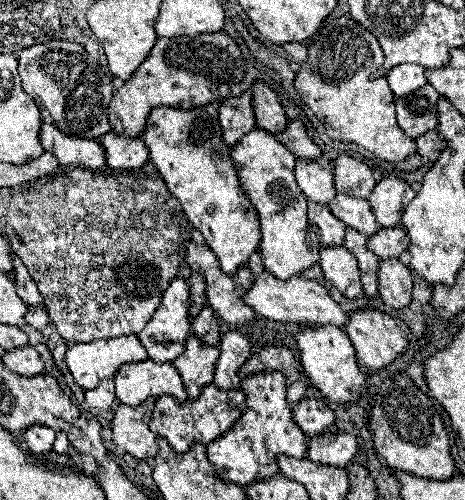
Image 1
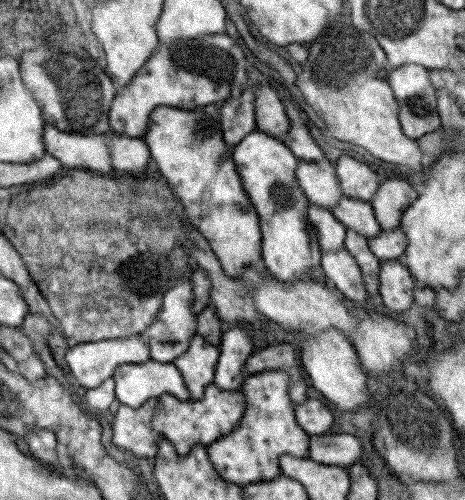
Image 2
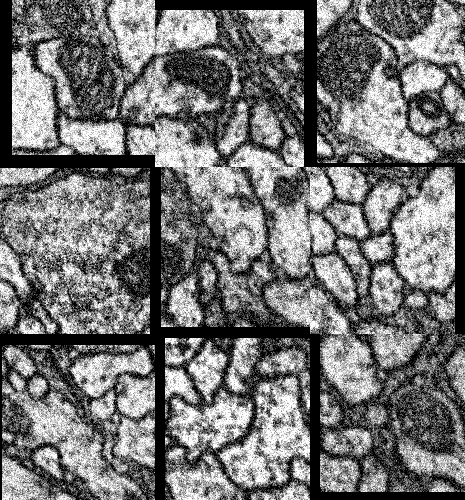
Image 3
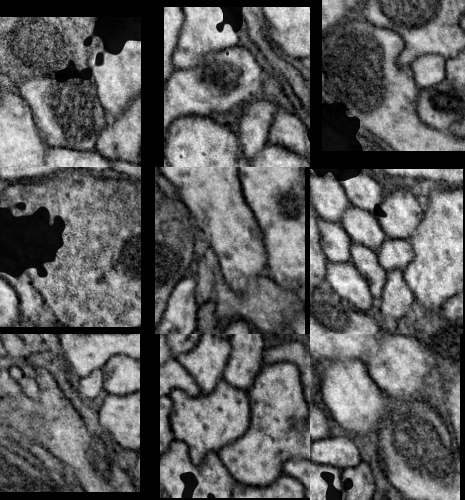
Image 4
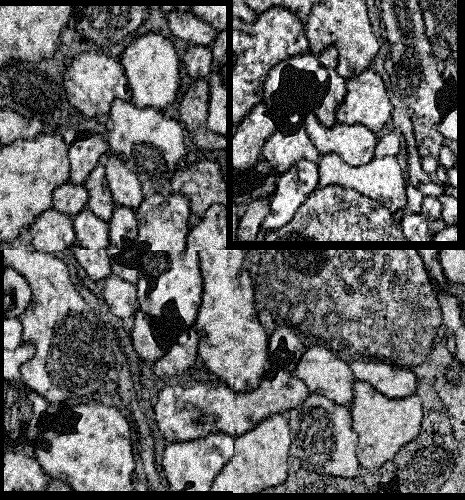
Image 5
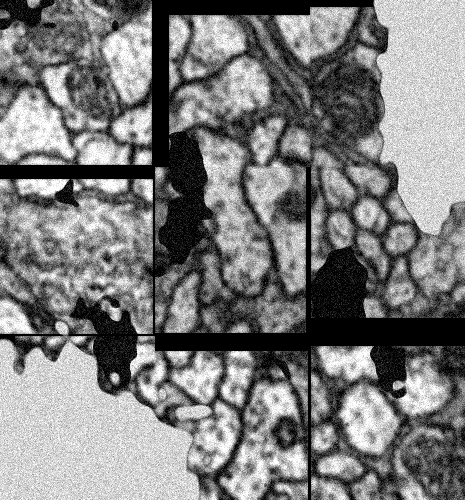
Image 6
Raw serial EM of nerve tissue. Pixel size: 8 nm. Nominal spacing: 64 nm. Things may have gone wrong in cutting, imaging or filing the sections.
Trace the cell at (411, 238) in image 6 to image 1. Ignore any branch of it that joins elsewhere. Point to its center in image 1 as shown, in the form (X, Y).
(389, 243)

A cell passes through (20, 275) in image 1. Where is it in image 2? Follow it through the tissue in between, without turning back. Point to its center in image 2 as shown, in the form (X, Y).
(37, 303)

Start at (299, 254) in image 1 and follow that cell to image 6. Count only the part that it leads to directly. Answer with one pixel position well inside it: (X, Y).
(277, 186)

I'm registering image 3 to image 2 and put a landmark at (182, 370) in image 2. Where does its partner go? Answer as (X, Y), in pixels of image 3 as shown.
(191, 374)

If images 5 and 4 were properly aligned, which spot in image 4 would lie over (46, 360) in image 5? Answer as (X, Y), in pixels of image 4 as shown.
(384, 59)

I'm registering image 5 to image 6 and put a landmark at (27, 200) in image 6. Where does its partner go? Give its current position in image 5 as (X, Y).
(403, 367)

